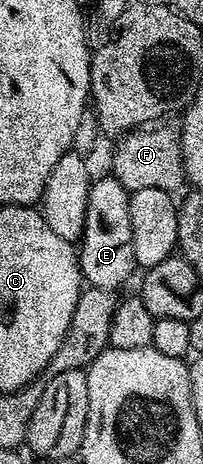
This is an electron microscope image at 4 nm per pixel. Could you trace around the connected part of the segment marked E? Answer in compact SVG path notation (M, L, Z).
M111 177L91 180L88 189L88 212L84 222L84 236L78 240L80 274L90 287L119 292L120 286L137 270L130 229L130 192Z

